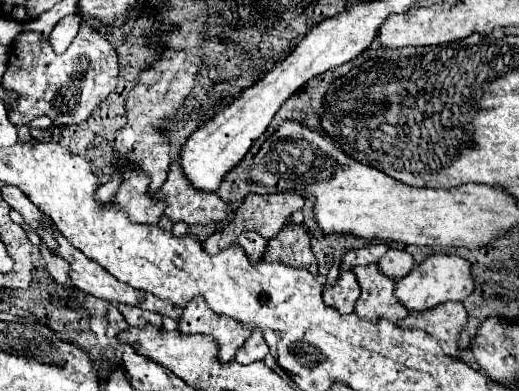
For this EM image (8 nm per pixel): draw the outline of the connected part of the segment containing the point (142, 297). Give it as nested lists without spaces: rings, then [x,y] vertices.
[[[56,231],[56,239],[58,239],[58,245],[60,245],[60,249],[58,249],[58,255],[60,257],[64,257],[70,265],[72,265],[72,283],[80,289],[80,291],[84,291],[84,293],[90,293],[90,295],[94,295],[94,297],[102,297],[102,299],[106,299],[106,301],[110,301],[110,303],[126,303],[126,305],[136,305],[136,307],[140,307],[140,309],[148,309],[148,311],[156,311],[156,313],[160,313],[160,315],[164,315],[164,317],[174,317],[174,319],[180,319],[180,313],[182,313],[182,309],[180,307],[176,307],[176,305],[172,305],[172,303],[168,303],[168,301],[160,301],[158,297],[154,297],[152,293],[146,293],[146,291],[138,291],[138,289],[134,289],[134,287],[130,287],[130,285],[126,285],[126,283],[122,283],[122,281],[118,281],[116,277],[112,277],[104,267],[100,267],[96,261],[92,261],[92,259],[88,259],[82,251],[78,251],[76,247],[72,247],[58,231]]]

